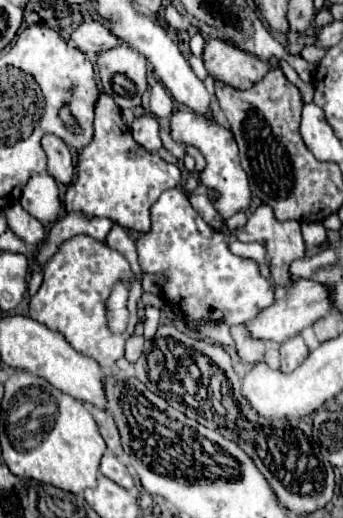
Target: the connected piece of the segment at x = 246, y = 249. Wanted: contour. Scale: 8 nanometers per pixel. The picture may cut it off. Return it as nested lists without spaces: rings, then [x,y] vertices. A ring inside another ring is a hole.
[[[230,237],[230,249],[236,253],[236,255],[242,255],[242,257],[252,257],[256,263],[258,263],[259,269],[262,269],[262,273],[266,277],[270,277],[270,271],[265,263],[265,248],[259,243],[242,243],[238,241],[236,237]]]

